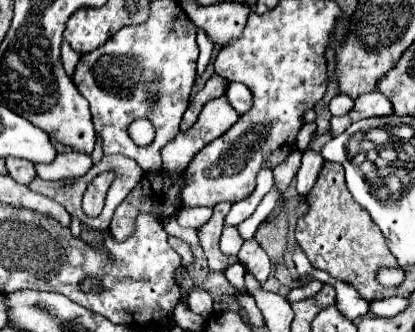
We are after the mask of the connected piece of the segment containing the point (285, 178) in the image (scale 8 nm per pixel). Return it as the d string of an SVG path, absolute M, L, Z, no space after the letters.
M291 152L291 156L287 158L287 162L279 164L279 166L273 170L273 174L275 174L275 184L277 184L277 188L279 188L281 194L285 194L287 188L289 188L289 184L293 182L293 178L295 178L295 174L297 174L297 170L299 170L299 164L301 164L301 152Z

